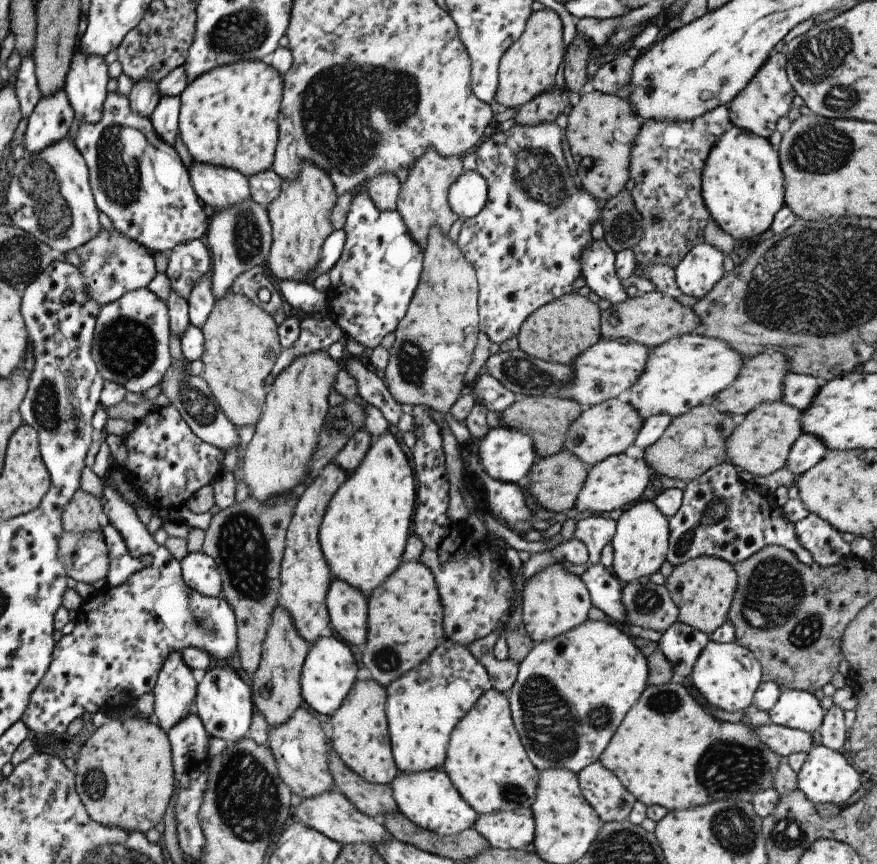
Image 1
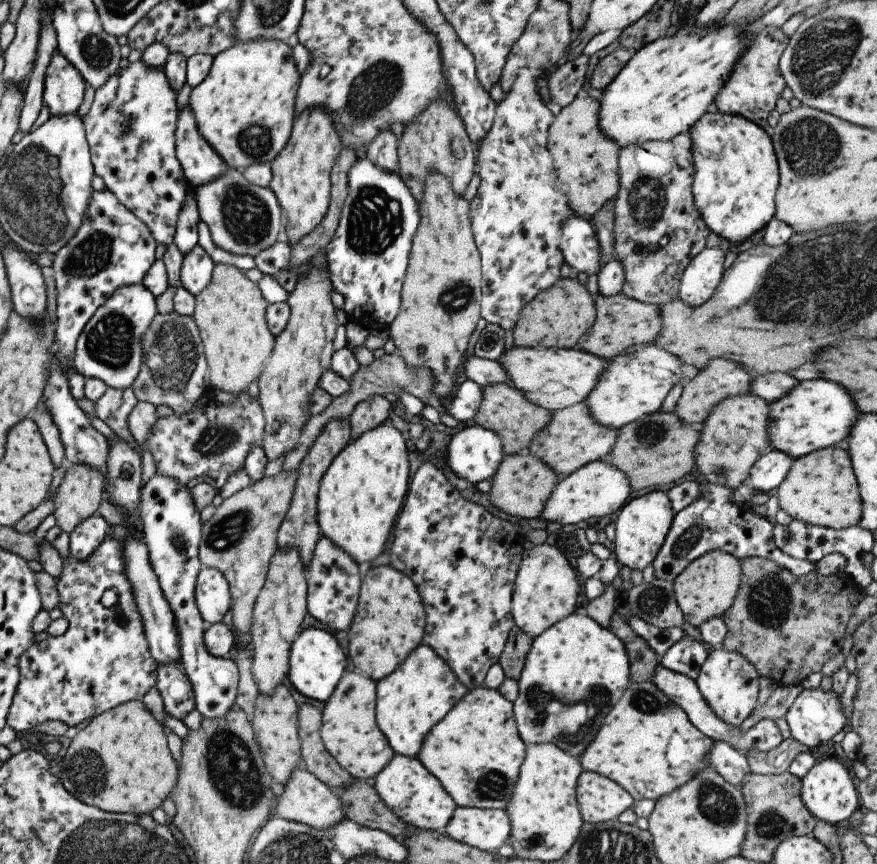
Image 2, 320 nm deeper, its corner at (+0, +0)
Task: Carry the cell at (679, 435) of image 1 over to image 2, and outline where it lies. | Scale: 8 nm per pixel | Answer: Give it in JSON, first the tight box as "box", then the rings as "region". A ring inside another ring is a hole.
{"box":[605,411,699,490],"region":[[[657,411],[620,426],[616,433],[614,445],[605,460],[624,474],[631,490],[671,484],[694,472],[693,449],[699,428],[676,420],[673,414]]]}

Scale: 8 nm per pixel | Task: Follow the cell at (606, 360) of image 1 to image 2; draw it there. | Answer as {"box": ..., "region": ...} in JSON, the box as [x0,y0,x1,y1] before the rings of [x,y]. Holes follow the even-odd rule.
{"box":[497,344,607,413],"region":[[[514,344],[509,349],[504,349],[497,362],[507,375],[507,383],[516,388],[525,400],[552,413],[584,402],[597,377],[602,375],[607,361],[579,349],[531,348]]]}

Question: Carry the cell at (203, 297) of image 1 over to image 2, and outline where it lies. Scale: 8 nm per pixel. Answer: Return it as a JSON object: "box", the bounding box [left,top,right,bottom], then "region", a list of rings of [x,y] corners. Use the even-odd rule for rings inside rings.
{"box":[180,245,213,296],"region":[[[195,245],[182,256],[180,286],[195,296],[207,286],[213,267],[211,257],[201,246]]]}

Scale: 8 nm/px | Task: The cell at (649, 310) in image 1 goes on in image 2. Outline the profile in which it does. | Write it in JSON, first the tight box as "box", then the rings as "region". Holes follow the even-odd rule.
{"box":[577,293,660,361],"region":[[[621,293],[608,297],[598,294],[594,300],[594,309],[596,315],[593,324],[577,342],[580,343],[577,348],[605,361],[623,353],[629,346],[651,344],[660,331],[658,305],[642,303]]]}

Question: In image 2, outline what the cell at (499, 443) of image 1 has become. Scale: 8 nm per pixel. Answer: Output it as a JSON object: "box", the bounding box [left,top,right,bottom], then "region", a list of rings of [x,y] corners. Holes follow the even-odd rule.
{"box":[443,423,503,485],"region":[[[468,423],[450,432],[443,460],[455,478],[475,485],[479,480],[489,480],[493,476],[503,455],[501,441],[492,430]]]}

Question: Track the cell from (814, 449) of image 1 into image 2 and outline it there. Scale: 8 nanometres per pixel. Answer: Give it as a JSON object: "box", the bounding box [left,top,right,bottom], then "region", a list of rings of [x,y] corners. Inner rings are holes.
{"box":[745,449,791,493],"region":[[[768,449],[751,465],[745,484],[762,493],[772,493],[787,474],[791,461],[781,451]]]}

